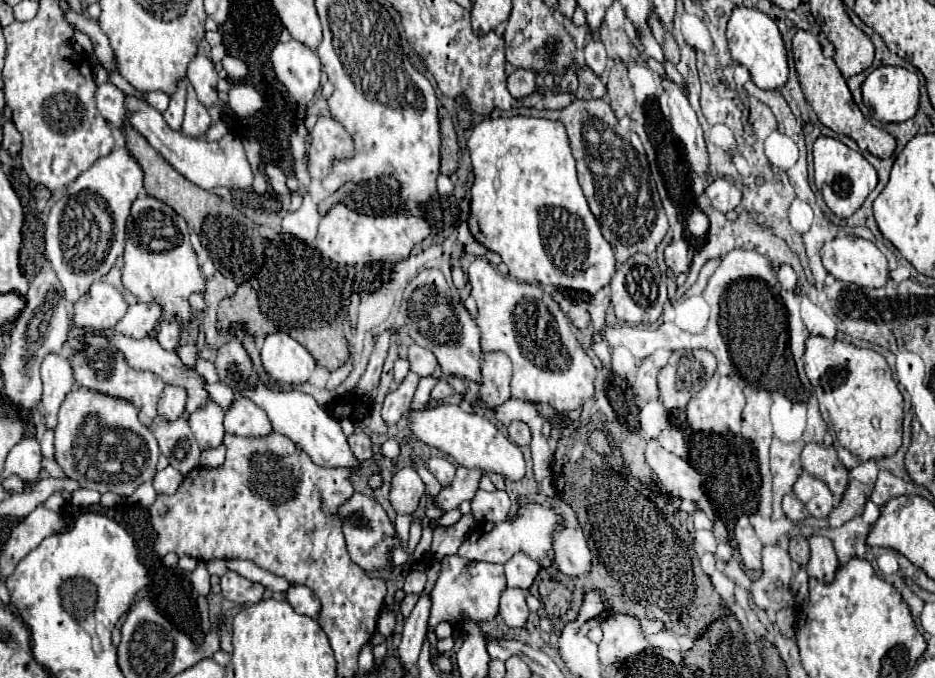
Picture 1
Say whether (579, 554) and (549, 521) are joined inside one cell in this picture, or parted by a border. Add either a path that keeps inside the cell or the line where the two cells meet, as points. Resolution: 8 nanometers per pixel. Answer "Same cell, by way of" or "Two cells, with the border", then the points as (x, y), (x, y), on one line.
Two cells, with the border (550, 503), (554, 510), (562, 515), (562, 530), (554, 536), (553, 541), (554, 564)

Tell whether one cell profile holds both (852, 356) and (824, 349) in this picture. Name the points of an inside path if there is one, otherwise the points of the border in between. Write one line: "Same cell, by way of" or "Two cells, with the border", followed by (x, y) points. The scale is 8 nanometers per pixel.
Same cell, by way of (838, 351)

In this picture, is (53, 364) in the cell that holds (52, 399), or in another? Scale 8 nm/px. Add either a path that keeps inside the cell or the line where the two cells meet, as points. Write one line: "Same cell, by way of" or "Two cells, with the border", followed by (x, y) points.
Same cell, by way of (54, 397)

